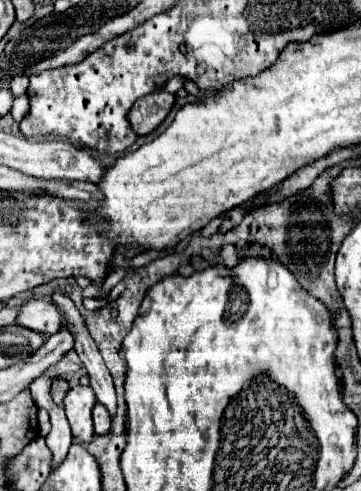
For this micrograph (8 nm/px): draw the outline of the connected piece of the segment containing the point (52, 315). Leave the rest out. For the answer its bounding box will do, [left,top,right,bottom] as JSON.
[16,297,62,335]

